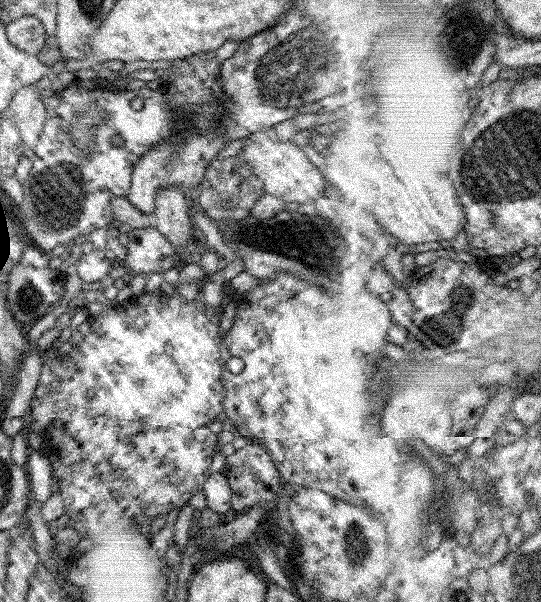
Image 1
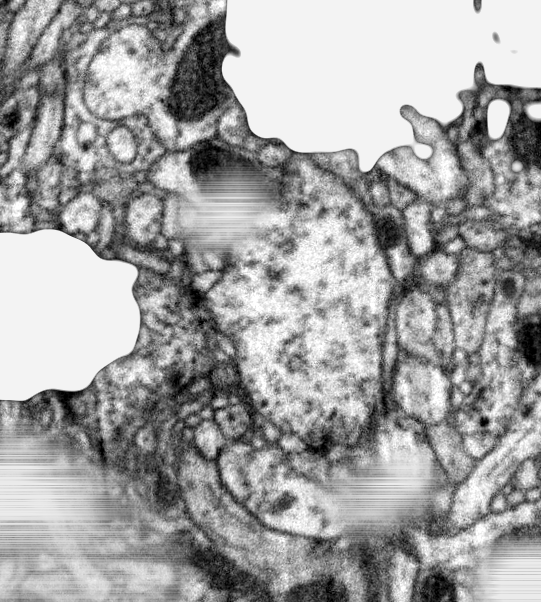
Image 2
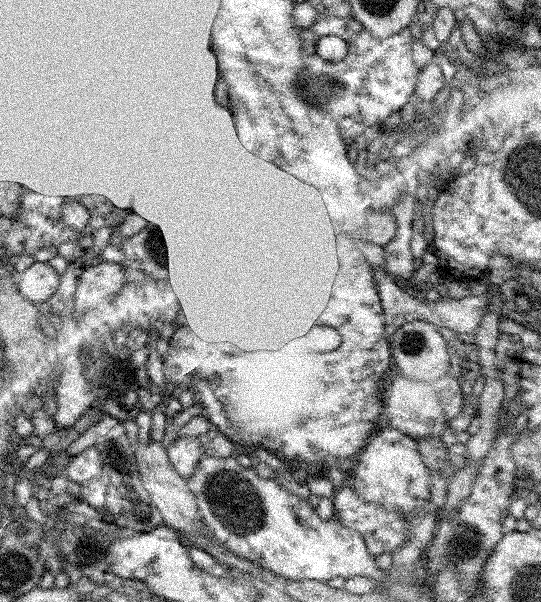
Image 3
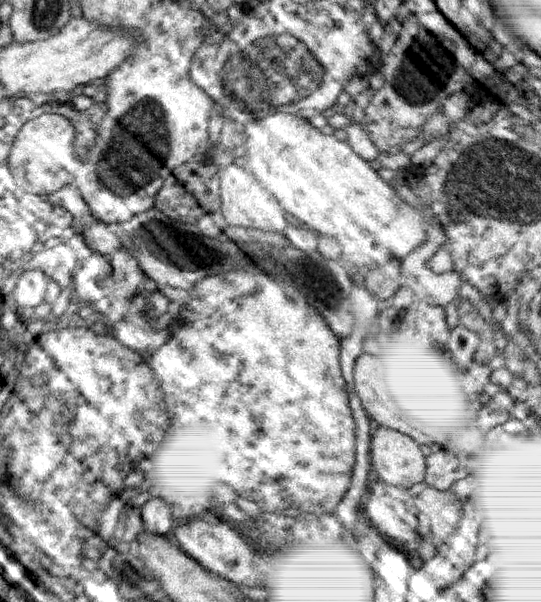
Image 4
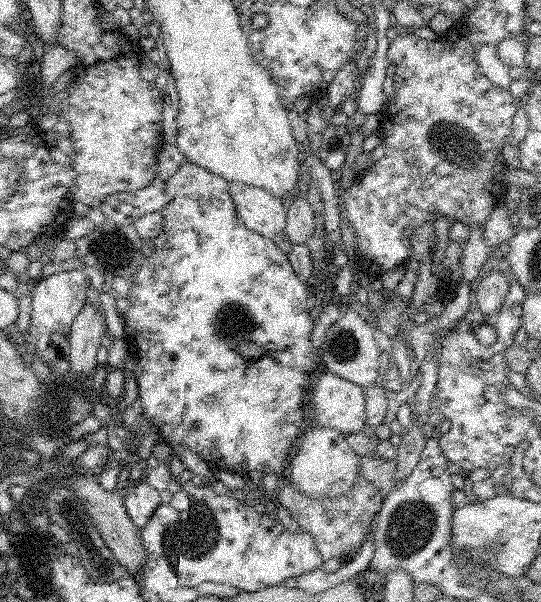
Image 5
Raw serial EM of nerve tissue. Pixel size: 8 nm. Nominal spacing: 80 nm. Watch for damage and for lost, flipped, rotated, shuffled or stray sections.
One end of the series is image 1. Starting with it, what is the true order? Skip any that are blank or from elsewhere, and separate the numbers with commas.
1, 4, 2, 3, 5

